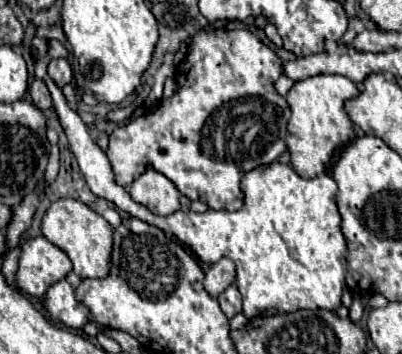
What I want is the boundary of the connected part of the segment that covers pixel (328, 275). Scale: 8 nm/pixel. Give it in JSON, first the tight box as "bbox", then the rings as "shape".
{"bbox":[36,59,348,317],"shape":[[[36,59],[36,77],[42,77],[50,89],[52,105],[68,135],[72,153],[78,159],[90,191],[132,217],[174,233],[206,265],[212,265],[222,257],[230,257],[236,263],[236,285],[244,301],[242,313],[246,317],[256,317],[266,309],[276,309],[278,313],[306,309],[338,311],[344,291],[348,249],[340,231],[340,213],[334,199],[336,183],[332,177],[320,173],[312,179],[302,179],[294,169],[290,169],[290,165],[274,161],[244,175],[240,183],[244,205],[238,211],[208,209],[206,213],[176,211],[168,217],[152,215],[146,207],[134,203],[124,187],[116,185],[106,153],[94,143],[88,125],[82,123],[80,115],[68,107],[60,87],[56,87],[46,75],[44,59]]]}

